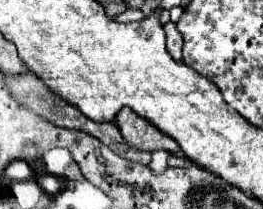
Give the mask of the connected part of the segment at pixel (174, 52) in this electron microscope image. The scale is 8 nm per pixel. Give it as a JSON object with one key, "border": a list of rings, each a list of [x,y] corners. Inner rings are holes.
{"border":[[[167,22],[163,26],[163,30],[167,34],[167,52],[179,62],[181,60],[181,48],[183,48],[183,36],[179,34],[179,30],[173,22]]]}

